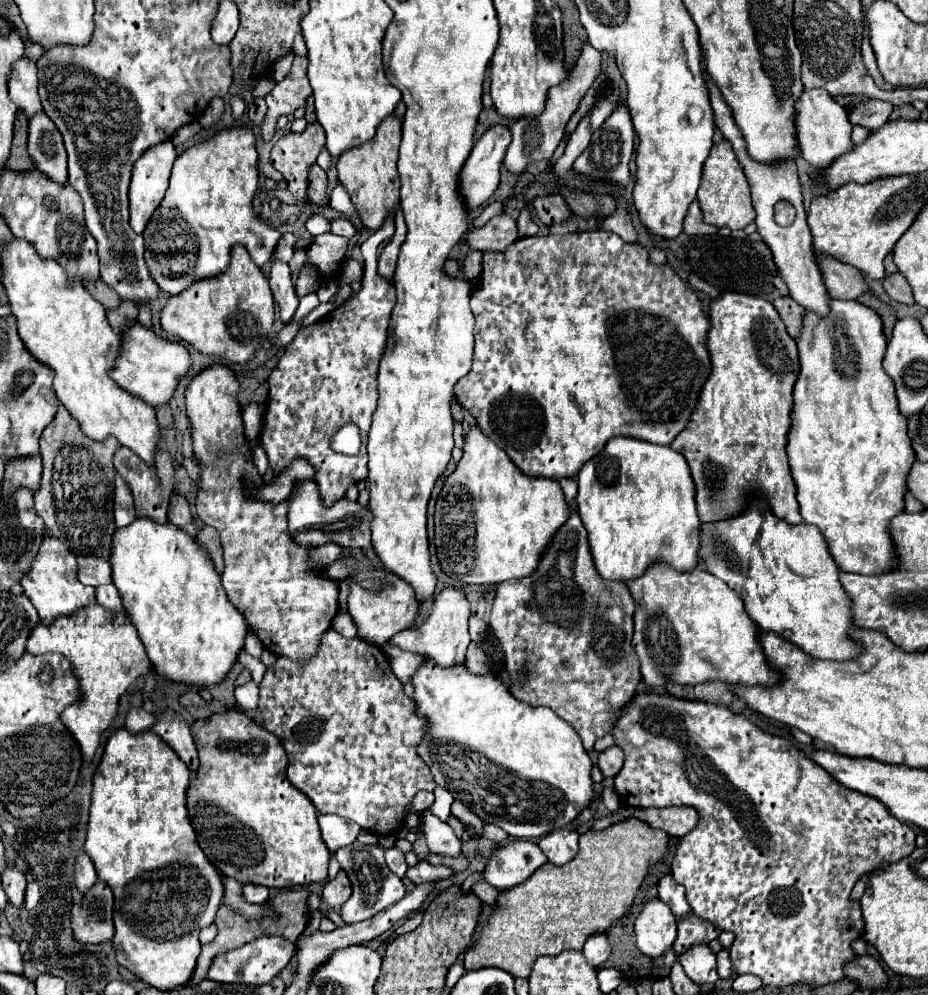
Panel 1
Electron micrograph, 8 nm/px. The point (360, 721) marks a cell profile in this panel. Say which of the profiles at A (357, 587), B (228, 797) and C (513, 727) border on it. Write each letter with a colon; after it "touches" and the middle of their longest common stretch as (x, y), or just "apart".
A: touches (368, 641)
B: touches (287, 766)
C: touches (419, 742)

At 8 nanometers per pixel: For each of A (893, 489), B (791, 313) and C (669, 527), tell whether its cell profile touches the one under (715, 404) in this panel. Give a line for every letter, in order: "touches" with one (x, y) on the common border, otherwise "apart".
A: touches (789, 430)
B: touches (783, 322)
C: touches (691, 477)

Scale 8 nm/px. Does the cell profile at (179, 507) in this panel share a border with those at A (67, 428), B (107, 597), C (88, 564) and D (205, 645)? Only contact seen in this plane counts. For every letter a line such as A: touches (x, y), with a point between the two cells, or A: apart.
A: apart
B: apart
C: apart
D: touches (175, 524)

